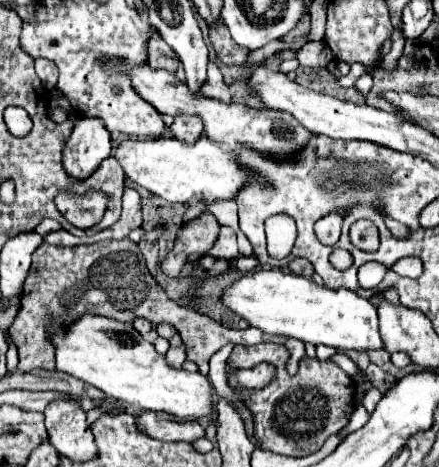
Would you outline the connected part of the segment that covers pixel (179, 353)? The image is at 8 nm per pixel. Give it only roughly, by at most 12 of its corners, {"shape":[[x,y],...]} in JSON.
{"shape":[[185,347],[169,349],[165,359],[169,367],[183,369]]}

